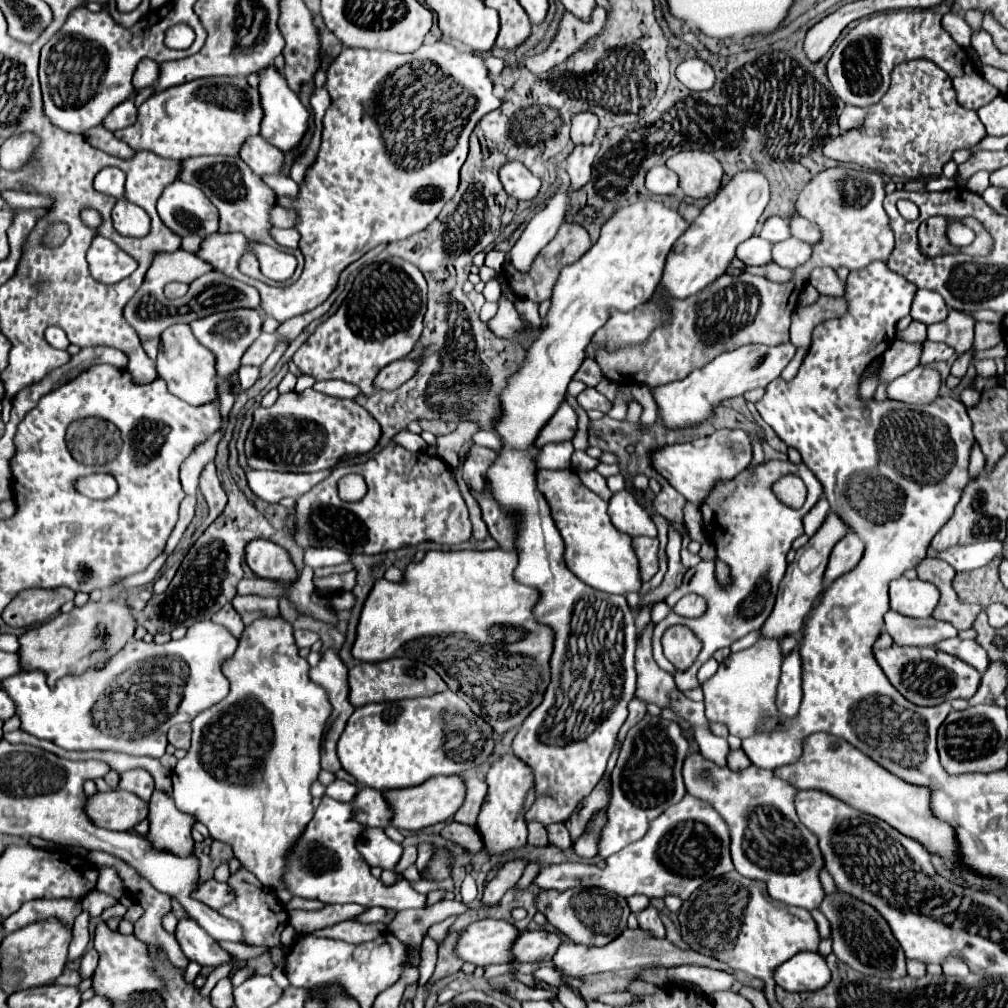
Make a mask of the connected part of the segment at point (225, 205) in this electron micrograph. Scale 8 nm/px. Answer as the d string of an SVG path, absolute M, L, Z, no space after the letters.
M197 156L183 160L183 170L179 180L185 180L205 192L205 196L219 210L219 232L243 232L247 238L255 242L263 242L279 248L275 238L271 236L271 208L277 204L277 194L255 176L239 156Z

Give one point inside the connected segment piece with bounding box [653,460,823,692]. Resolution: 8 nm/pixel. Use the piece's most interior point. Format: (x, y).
(752, 531)

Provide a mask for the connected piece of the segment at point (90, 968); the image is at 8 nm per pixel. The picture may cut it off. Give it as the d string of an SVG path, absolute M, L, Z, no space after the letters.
M87 950L87 952L83 954L83 958L81 958L81 968L79 968L81 976L83 976L83 978L91 976L91 974L95 972L95 968L97 968L97 962L99 962L97 950Z

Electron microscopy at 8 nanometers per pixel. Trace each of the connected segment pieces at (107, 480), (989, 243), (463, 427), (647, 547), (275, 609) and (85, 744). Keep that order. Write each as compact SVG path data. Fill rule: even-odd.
M107 473L89 474L89 476L79 478L75 487L87 498L107 500L117 492L117 480Z
M965 218L963 222L975 232L975 240L973 240L971 246L961 248L961 252L969 254L969 256L989 256L991 250L993 250L993 238L991 238L991 234L975 218Z
M471 420L461 422L455 432L437 438L437 456L449 467L456 468L460 448L470 442L477 431L479 431L479 426L475 422Z
M647 536L633 538L633 550L635 550L635 556L639 560L639 572L641 572L643 582L649 582L653 578L653 574L659 570L657 548L659 548L657 538L647 538Z
M235 596L231 604L241 614L241 620L245 626L249 626L257 618L275 618L279 614L279 604L275 598Z
M211 620L191 626L179 642L163 646L147 644L143 640L129 640L117 656L101 668L89 668L79 676L65 676L57 680L55 688L47 686L47 676L41 670L29 670L3 680L3 690L15 700L21 718L21 730L51 740L65 750L113 750L131 756L161 758L167 748L167 730L173 724L191 722L199 712L221 702L229 694L229 680L223 674L223 664L235 654L237 640L219 624Z

